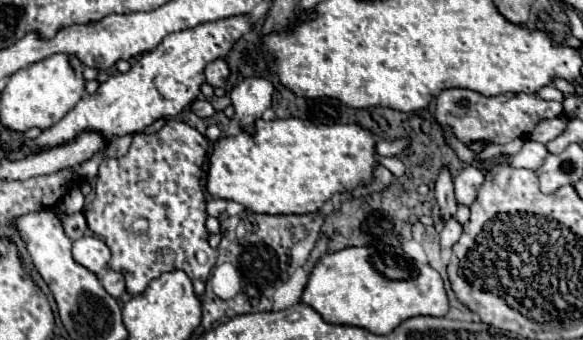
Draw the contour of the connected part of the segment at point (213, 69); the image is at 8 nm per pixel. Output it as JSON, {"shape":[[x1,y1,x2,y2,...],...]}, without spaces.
{"shape":[[217,59,213,63,207,65,205,69,207,75,207,83,211,83,213,87,225,87,227,77,229,77,229,65,225,59]]}

